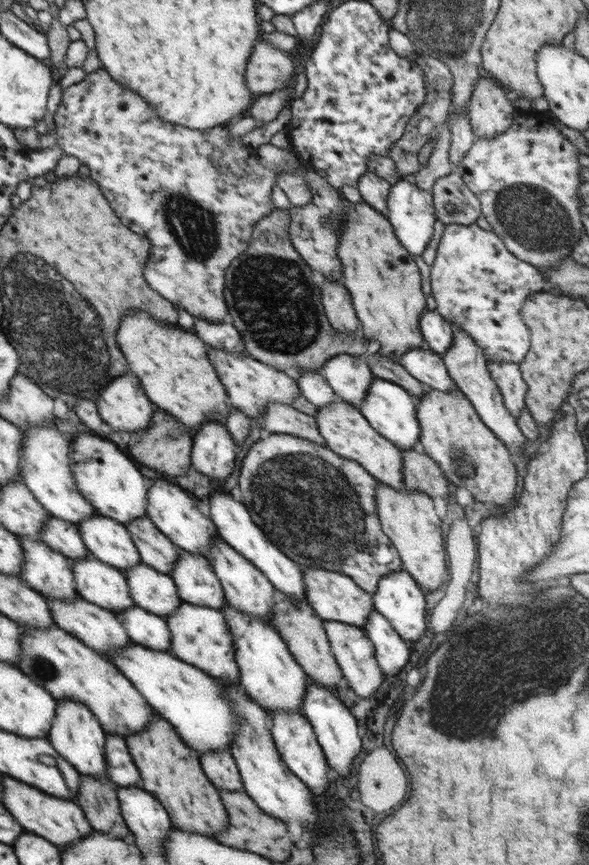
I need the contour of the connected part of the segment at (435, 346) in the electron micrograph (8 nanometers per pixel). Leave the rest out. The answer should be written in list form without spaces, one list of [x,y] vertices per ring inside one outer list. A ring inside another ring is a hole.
[[[426,308],[422,311],[419,327],[429,348],[443,356],[453,341],[452,324],[446,321],[436,309],[428,310]]]

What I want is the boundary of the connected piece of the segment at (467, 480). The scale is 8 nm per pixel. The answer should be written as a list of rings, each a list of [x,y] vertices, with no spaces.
[[[426,388],[419,398],[415,416],[420,424],[420,445],[425,454],[441,468],[448,482],[466,488],[474,500],[490,506],[508,506],[516,498],[518,474],[510,451],[482,422],[474,405],[456,389],[442,392]]]

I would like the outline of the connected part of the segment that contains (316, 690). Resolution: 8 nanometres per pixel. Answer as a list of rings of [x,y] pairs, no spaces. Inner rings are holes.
[[[308,678],[305,694],[300,711],[313,726],[313,731],[324,751],[327,764],[330,764],[340,777],[350,777],[352,761],[362,748],[356,717],[337,696],[334,696],[332,691],[310,678]]]

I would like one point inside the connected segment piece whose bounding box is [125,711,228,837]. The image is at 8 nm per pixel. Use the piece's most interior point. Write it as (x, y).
(170, 769)

